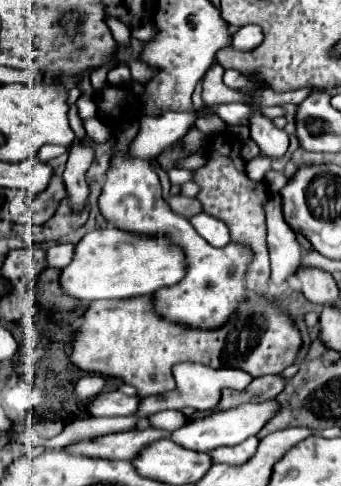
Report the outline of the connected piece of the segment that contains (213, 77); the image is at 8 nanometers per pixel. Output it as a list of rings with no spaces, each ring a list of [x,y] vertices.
[[[213,64],[203,77],[202,99],[206,105],[225,104],[231,102],[241,102],[247,104],[250,98],[243,96],[241,92],[225,86],[222,81],[224,68],[218,64]]]

